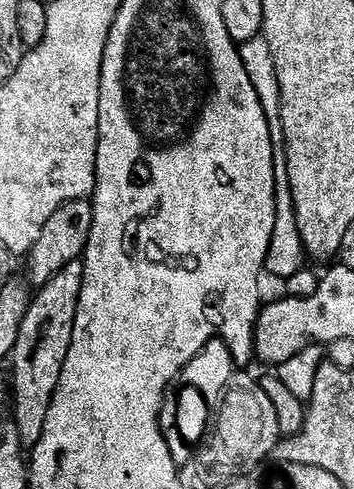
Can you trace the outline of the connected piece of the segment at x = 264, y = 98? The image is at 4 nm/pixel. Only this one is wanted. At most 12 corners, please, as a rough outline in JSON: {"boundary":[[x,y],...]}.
{"boundary":[[265,38],[239,47],[270,126],[276,169],[274,234],[265,271],[287,280],[305,269],[283,151],[280,89]]}

